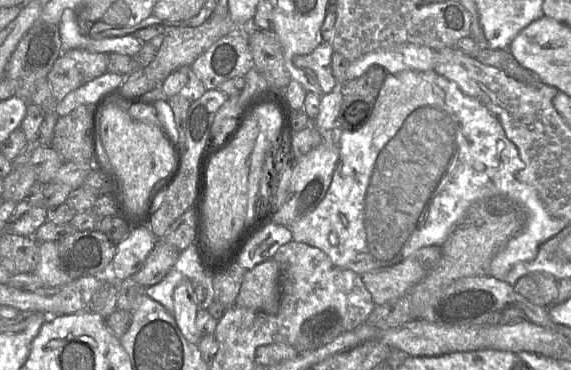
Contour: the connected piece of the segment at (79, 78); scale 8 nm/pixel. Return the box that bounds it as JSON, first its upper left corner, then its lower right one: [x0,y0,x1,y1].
[48,48,108,102]

